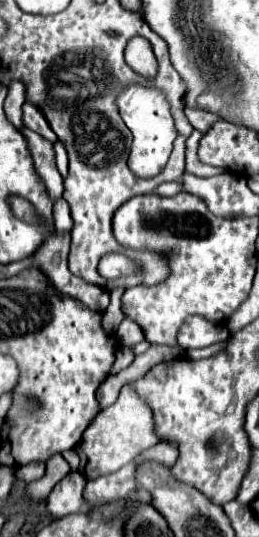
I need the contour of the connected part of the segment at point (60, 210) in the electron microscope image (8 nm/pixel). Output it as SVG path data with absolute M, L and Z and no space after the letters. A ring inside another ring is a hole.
M64 197L56 199L54 201L54 223L56 223L56 231L58 233L64 233L64 231L70 231L72 229L72 219L70 219L70 207L66 203Z

